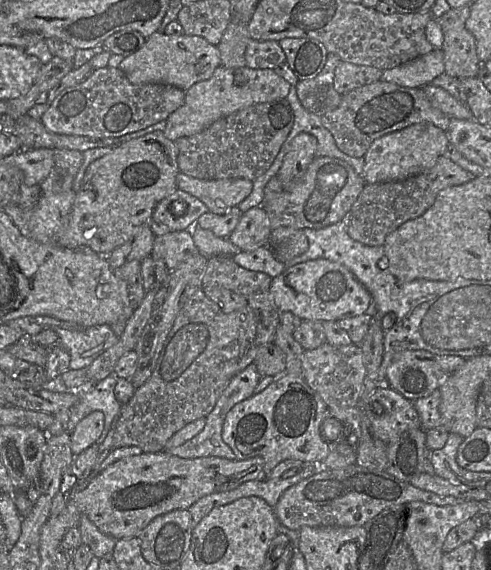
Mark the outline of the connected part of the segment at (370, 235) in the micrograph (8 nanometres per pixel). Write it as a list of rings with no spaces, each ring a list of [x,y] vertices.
[[[441,156],[432,168],[406,180],[366,184],[342,221],[353,240],[368,246],[383,246],[391,232],[405,222],[422,216],[434,204],[440,191],[474,178],[474,174]]]

